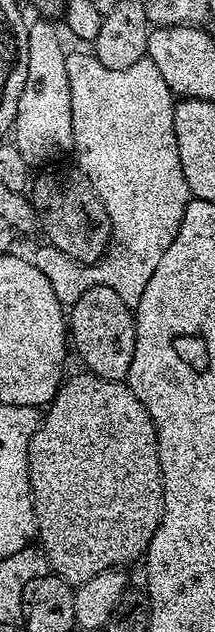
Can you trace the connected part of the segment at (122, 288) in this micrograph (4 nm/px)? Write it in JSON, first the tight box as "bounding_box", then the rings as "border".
{"bounding_box":[52,52,190,310],"border":[[[72,52],[66,60],[66,71],[70,82],[74,155],[79,160],[80,171],[86,174],[112,219],[112,239],[107,253],[96,264],[81,267],[75,262],[69,263],[64,272],[68,280],[52,281],[54,294],[60,304],[71,306],[88,288],[110,286],[110,290],[134,310],[142,298],[142,290],[146,290],[146,282],[150,282],[150,274],[154,274],[158,262],[162,262],[162,254],[170,250],[170,242],[174,242],[182,226],[190,199],[186,174],[182,174],[178,158],[178,138],[174,134],[174,93],[166,86],[166,78],[158,74],[158,66],[154,66],[151,58],[134,62],[134,66],[126,66],[126,70],[110,70],[98,62],[95,54]]]}

